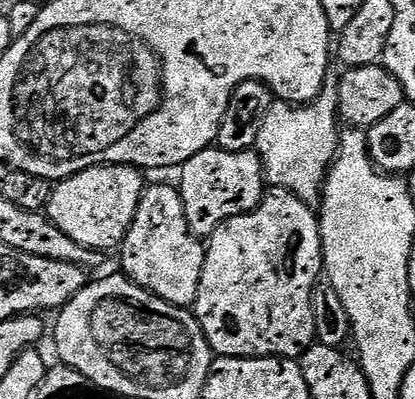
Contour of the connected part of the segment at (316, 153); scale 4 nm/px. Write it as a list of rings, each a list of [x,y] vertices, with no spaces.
[[[328,73],[321,92],[311,102],[272,101],[269,116],[265,116],[265,124],[261,127],[261,136],[257,136],[255,150],[263,161],[263,176],[268,187],[276,190],[293,192],[302,202],[315,204],[322,199],[323,185],[327,172],[335,163],[335,153],[339,150],[341,119],[339,117],[339,74]]]

